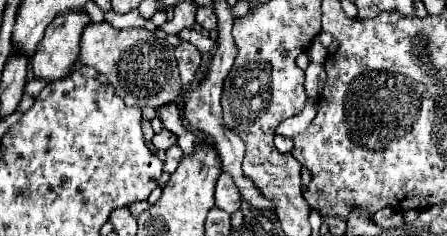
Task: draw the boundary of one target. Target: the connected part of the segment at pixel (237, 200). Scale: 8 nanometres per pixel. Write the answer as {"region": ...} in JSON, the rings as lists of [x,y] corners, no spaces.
{"region":[[[221,172],[215,184],[215,206],[225,210],[227,214],[233,214],[241,208],[241,194],[237,186],[233,184],[233,178],[227,172]]]}

